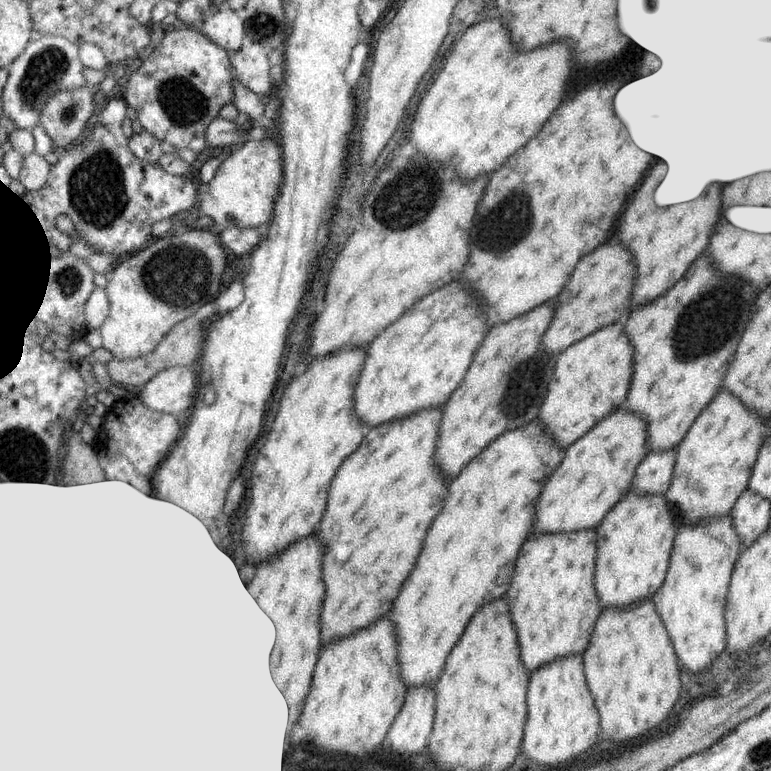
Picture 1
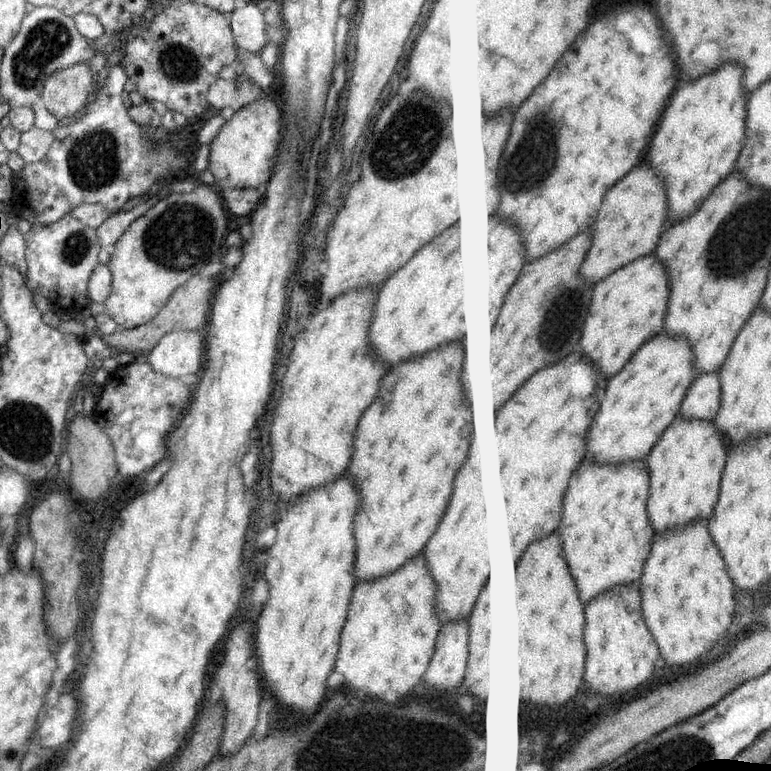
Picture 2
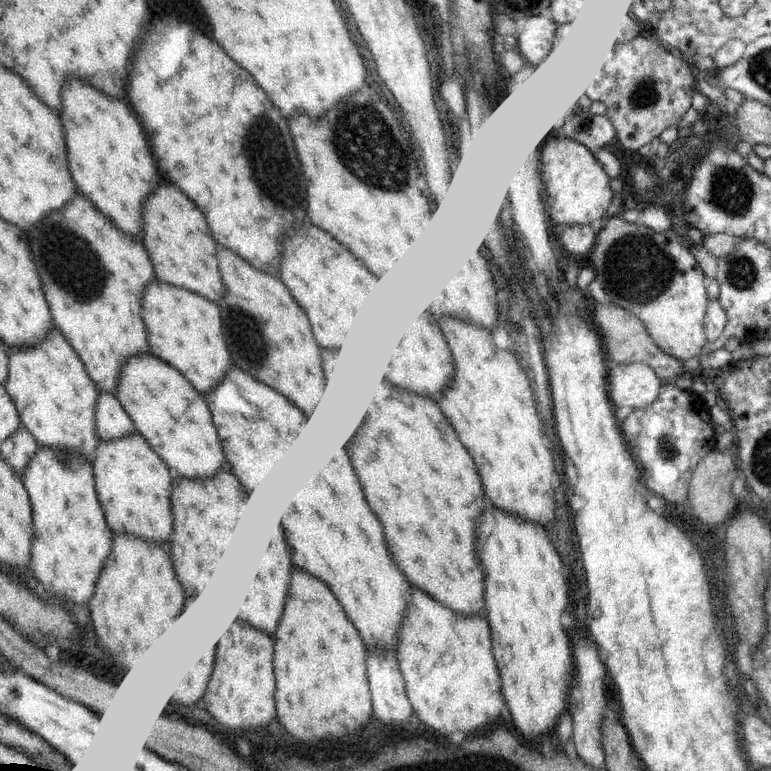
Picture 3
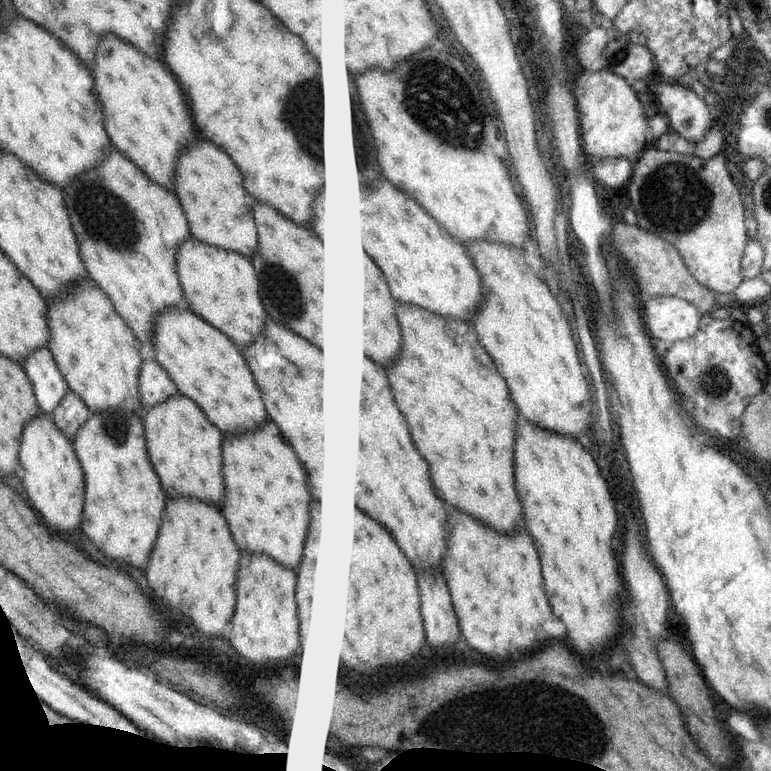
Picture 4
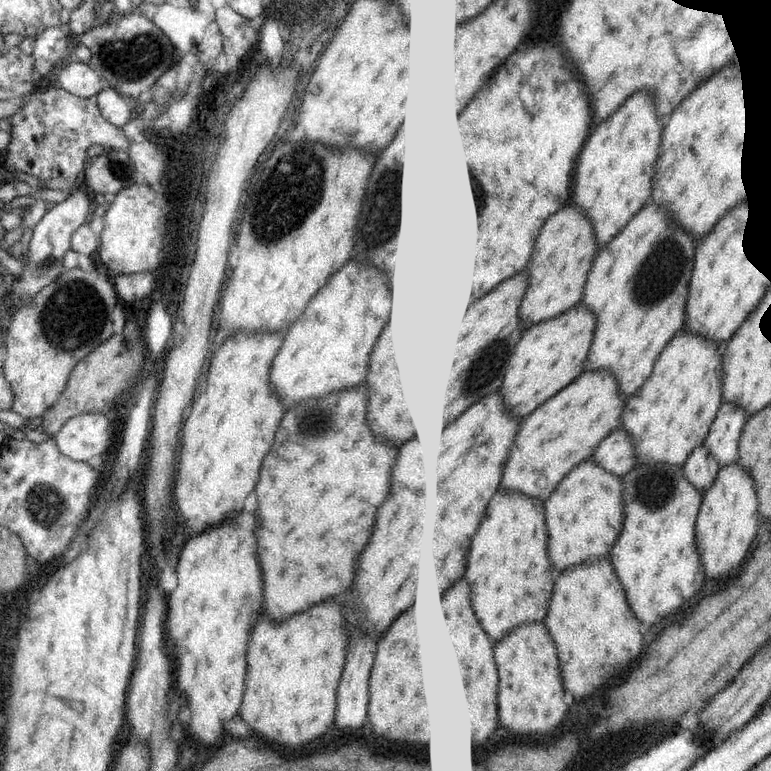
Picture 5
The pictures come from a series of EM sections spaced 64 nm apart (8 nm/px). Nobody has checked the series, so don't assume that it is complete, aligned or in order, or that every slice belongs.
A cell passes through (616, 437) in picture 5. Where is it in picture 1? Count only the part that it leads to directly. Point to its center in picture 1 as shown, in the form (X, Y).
(655, 473)

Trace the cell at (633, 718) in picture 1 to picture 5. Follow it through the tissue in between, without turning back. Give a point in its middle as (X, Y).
(594, 631)

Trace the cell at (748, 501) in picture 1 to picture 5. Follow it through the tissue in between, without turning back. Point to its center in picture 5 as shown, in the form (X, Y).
(700, 467)

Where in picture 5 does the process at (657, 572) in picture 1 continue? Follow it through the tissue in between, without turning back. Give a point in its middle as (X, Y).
(583, 513)

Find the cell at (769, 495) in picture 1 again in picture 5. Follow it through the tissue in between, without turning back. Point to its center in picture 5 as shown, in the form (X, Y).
(722, 443)

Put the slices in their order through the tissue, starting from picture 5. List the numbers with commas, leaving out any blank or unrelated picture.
5, 4, 3, 2, 1

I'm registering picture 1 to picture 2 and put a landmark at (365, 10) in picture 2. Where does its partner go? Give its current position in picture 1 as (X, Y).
(375, 58)

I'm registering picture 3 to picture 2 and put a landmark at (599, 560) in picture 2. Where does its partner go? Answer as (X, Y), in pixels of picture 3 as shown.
(257, 604)

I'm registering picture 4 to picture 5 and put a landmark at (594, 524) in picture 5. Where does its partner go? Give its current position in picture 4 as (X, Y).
(170, 452)

